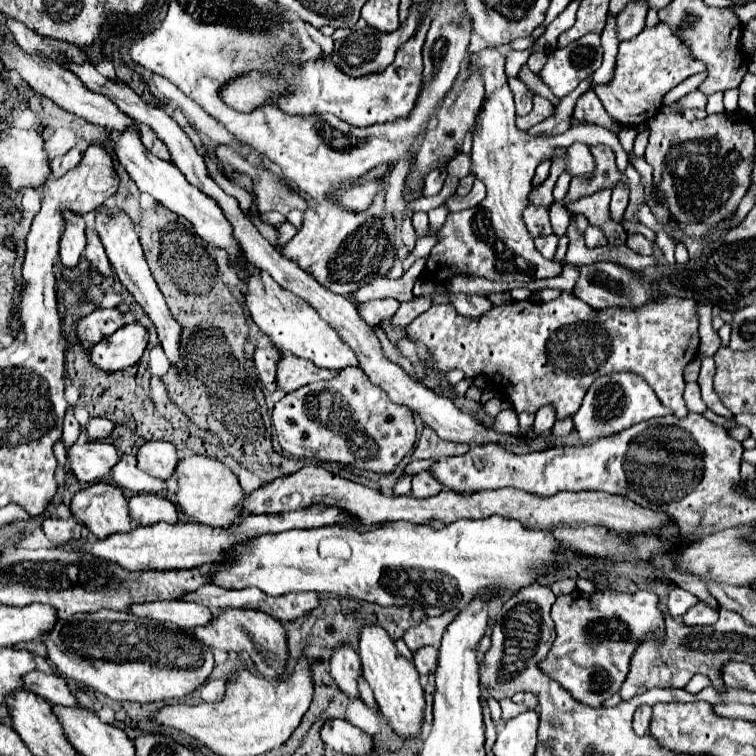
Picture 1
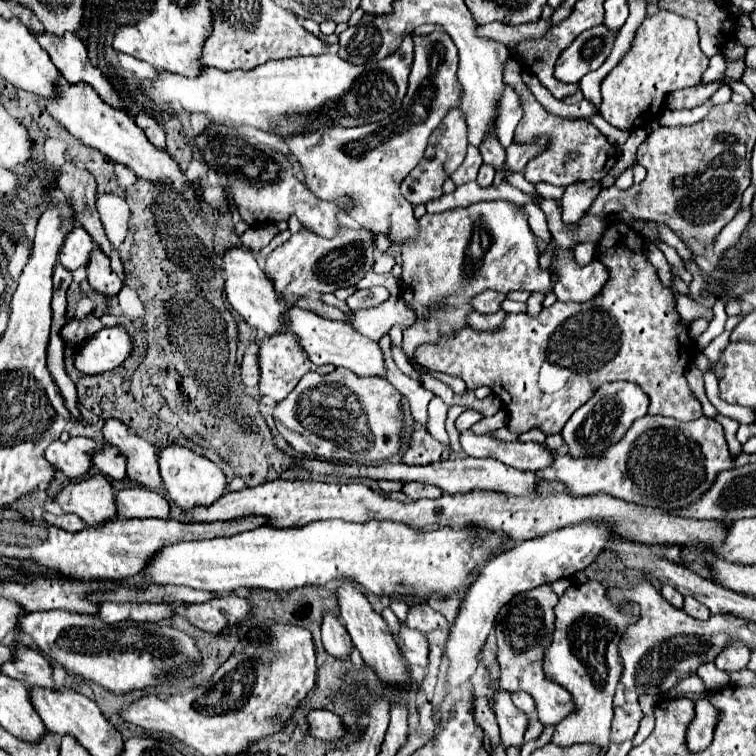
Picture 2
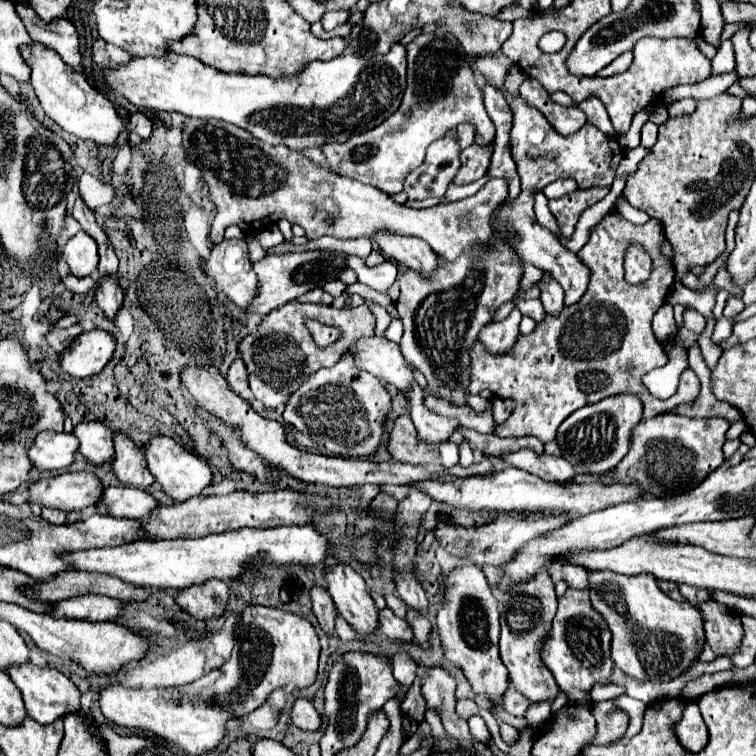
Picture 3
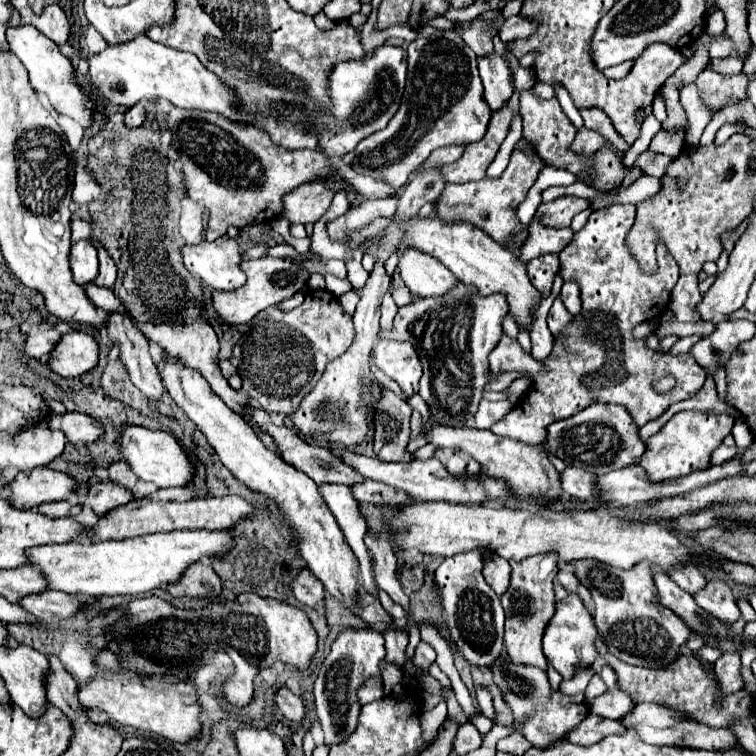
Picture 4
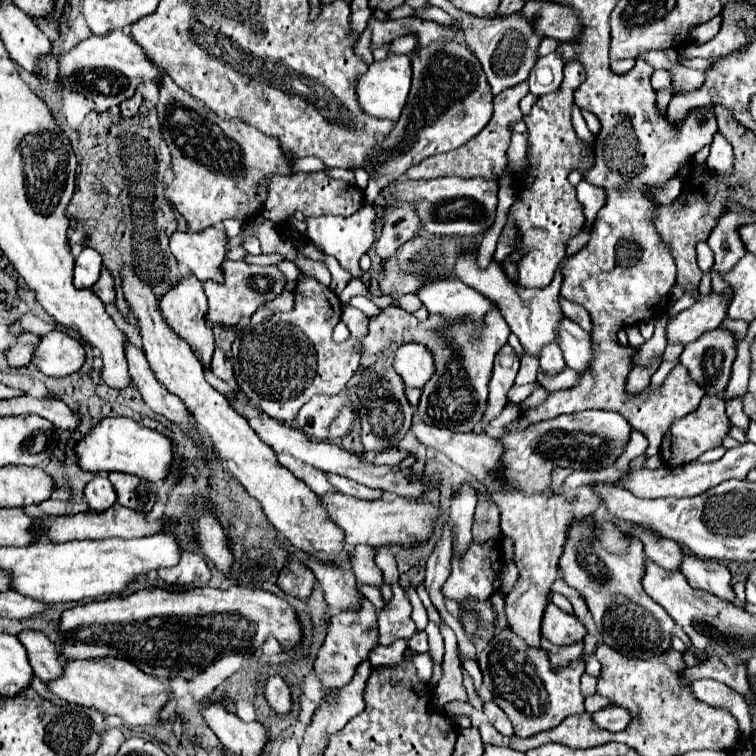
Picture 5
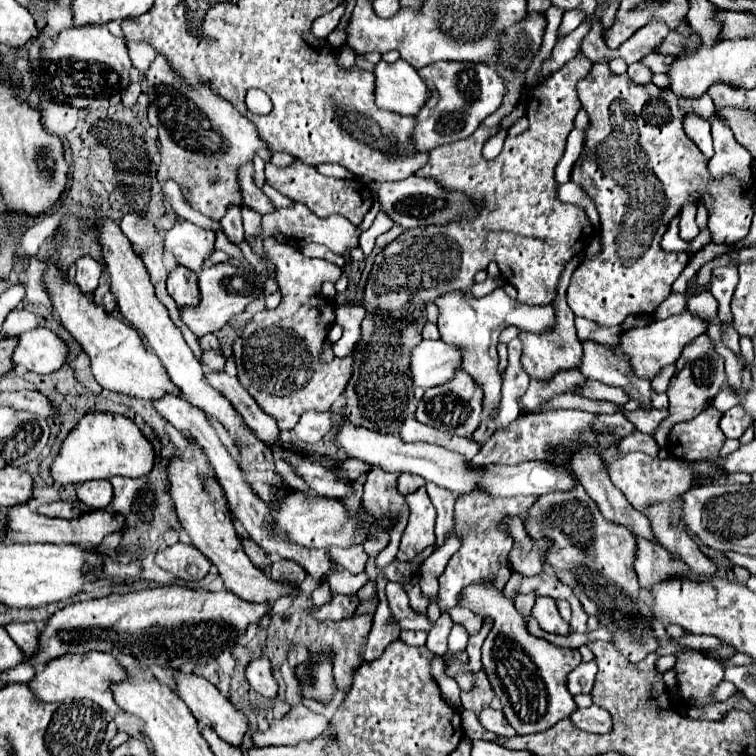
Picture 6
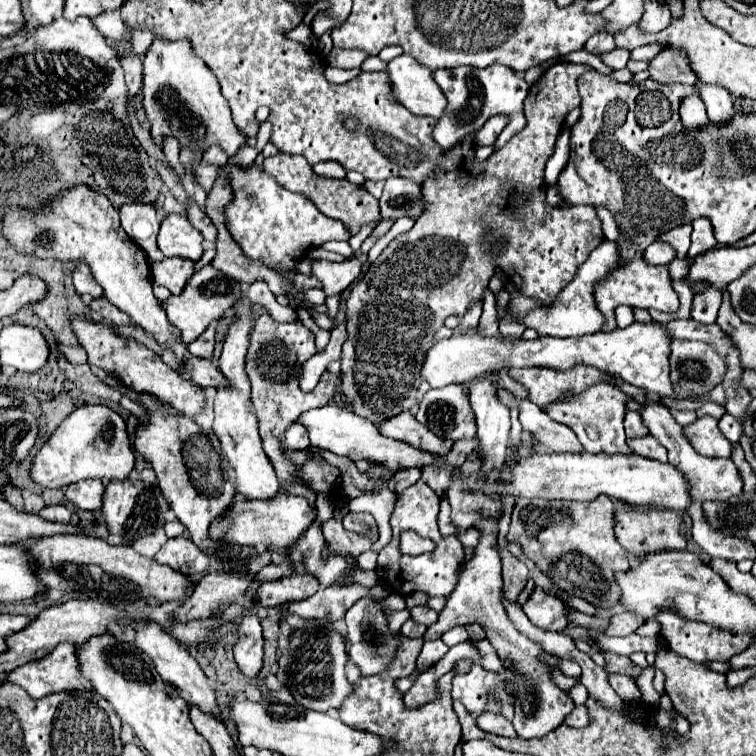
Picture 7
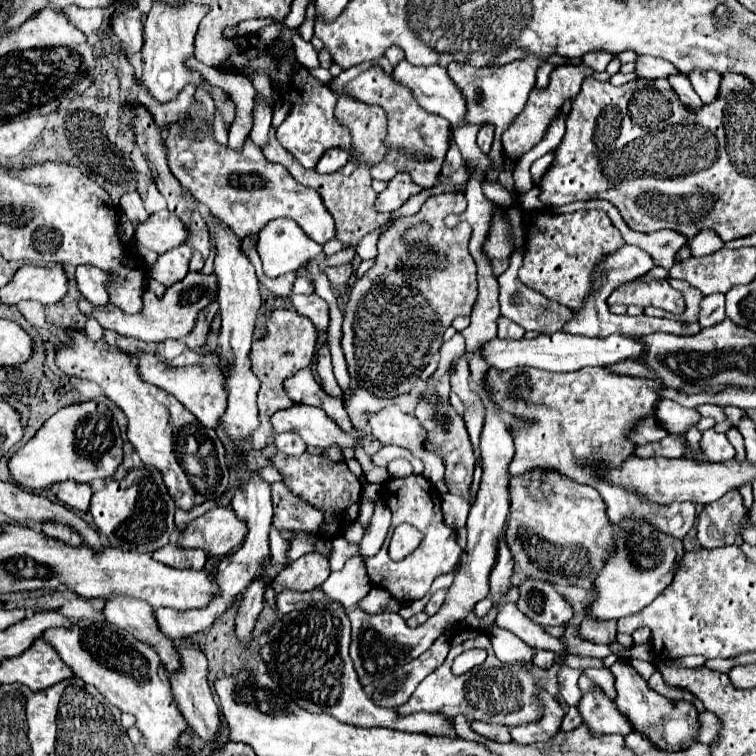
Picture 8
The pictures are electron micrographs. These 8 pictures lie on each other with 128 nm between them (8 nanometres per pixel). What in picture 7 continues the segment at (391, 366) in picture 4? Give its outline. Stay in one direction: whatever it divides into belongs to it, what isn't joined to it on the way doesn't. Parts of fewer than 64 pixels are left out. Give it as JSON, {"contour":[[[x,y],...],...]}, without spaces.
{"contour":[[[634,322],[628,328],[616,328],[612,332],[596,332],[580,338],[554,338],[538,336],[536,340],[522,338],[492,338],[482,334],[454,334],[448,340],[436,342],[424,360],[422,376],[432,388],[444,388],[448,384],[466,384],[484,374],[494,374],[506,368],[554,368],[570,370],[578,364],[598,368],[606,374],[614,374],[624,382],[642,388],[646,392],[656,392],[662,398],[674,394],[668,366],[668,344],[672,336],[660,328],[660,324],[640,324]]]}

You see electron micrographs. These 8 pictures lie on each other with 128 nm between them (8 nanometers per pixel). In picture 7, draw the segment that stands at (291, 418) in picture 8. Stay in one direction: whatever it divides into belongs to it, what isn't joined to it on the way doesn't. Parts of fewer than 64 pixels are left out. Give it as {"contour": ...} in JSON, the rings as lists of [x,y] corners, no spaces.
{"contour":[[[326,404],[326,406],[320,406],[320,408],[308,410],[308,412],[300,414],[298,422],[308,430],[312,446],[318,446],[322,450],[330,450],[338,456],[348,456],[354,462],[370,460],[370,462],[376,462],[376,464],[384,464],[384,466],[388,466],[390,470],[396,472],[398,466],[404,466],[404,468],[418,466],[418,468],[422,468],[426,464],[432,464],[434,458],[436,458],[436,456],[426,456],[424,452],[416,452],[416,448],[412,448],[404,442],[382,436],[370,420],[354,414],[348,408],[340,408],[336,404]]]}

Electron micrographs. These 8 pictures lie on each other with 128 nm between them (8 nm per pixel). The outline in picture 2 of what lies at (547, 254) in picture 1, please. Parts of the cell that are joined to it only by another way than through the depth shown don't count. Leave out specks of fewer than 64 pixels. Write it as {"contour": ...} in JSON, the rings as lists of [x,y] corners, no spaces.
{"contour":[[[527,203],[522,206],[526,214],[528,210],[528,224],[539,240],[542,240],[544,247],[547,247],[551,240],[551,234],[548,230],[547,220],[542,210],[535,203]]]}

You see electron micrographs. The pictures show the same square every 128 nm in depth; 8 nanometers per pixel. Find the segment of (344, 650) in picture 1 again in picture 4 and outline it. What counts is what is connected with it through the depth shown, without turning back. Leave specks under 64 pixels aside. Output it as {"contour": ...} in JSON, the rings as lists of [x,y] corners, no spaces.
{"contour":[[[308,568],[300,570],[298,576],[294,576],[294,580],[290,582],[290,588],[296,600],[300,600],[310,608],[320,608],[324,604],[324,586],[316,576],[312,576]]]}

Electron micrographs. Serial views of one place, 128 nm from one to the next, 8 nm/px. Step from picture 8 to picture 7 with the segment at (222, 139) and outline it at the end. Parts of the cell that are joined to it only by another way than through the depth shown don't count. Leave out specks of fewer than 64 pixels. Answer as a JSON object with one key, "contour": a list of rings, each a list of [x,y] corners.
{"contour":[[[218,144],[210,146],[210,148],[204,152],[204,156],[202,156],[202,158],[204,158],[206,162],[210,162],[210,164],[218,164],[218,166],[224,166],[224,164],[228,162],[228,154],[226,154],[226,152],[222,152]]]}

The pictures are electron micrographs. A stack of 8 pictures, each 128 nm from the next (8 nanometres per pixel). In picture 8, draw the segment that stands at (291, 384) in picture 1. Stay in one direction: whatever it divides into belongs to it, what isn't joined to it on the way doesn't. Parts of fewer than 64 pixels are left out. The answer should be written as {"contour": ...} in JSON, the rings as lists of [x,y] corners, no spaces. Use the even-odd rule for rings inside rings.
{"contour":[[[344,264],[344,266],[327,266],[326,276],[331,284],[334,286],[341,286],[347,284],[350,274],[352,274],[352,266],[350,264]],[[274,310],[270,320],[266,322],[266,328],[268,328],[268,334],[262,340],[254,340],[252,352],[250,352],[252,372],[260,380],[260,390],[258,390],[260,426],[248,438],[248,446],[256,448],[256,450],[262,450],[266,446],[268,436],[272,436],[272,426],[268,424],[268,418],[276,410],[292,406],[288,396],[284,396],[282,380],[312,364],[312,346],[316,346],[316,336],[318,336],[318,332],[310,324],[310,320],[304,320],[304,316],[300,316],[294,310]]]}

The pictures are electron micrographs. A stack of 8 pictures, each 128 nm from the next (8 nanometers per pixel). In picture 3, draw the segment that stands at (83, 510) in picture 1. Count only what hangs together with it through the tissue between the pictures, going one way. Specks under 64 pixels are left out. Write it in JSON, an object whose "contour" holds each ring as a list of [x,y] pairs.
{"contour":[[[64,472],[54,478],[44,478],[28,484],[30,504],[40,504],[60,510],[82,510],[94,506],[102,492],[102,482],[88,472]]]}

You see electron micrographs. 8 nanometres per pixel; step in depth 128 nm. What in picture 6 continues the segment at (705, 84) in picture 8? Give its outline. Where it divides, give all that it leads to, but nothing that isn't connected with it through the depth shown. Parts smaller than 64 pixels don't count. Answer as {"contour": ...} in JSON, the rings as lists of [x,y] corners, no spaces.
{"contour":[[[710,116],[712,138],[714,138],[714,156],[710,158],[710,174],[718,178],[722,174],[742,176],[746,182],[752,178],[752,156],[740,144],[736,144],[732,128],[728,128],[724,116]]]}

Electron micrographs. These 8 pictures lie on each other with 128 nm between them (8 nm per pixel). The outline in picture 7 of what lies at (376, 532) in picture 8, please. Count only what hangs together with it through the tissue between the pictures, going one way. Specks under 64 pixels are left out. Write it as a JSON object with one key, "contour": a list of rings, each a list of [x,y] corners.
{"contour":[[[368,550],[368,552],[362,552],[358,556],[358,564],[360,564],[362,570],[374,570],[376,568],[376,558],[378,558],[378,554],[374,550]]]}

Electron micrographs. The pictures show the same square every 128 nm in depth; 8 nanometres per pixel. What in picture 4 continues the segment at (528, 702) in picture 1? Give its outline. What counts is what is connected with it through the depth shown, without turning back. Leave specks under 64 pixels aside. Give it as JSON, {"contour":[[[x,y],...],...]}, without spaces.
{"contour":[[[496,694],[496,696],[494,696],[494,710],[496,710],[496,716],[494,716],[494,724],[512,726],[512,720],[514,720],[514,716],[512,716],[510,708],[504,704],[504,700],[502,700],[502,696],[500,696],[500,694]]]}

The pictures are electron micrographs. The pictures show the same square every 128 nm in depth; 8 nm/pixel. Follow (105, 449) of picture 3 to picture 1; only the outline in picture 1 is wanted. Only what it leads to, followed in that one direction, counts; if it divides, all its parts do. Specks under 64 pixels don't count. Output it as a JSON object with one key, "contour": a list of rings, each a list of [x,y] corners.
{"contour":[[[122,454],[118,464],[112,466],[112,480],[120,488],[128,488],[132,492],[154,492],[162,490],[162,480],[156,480],[136,468],[136,458],[132,454]]]}

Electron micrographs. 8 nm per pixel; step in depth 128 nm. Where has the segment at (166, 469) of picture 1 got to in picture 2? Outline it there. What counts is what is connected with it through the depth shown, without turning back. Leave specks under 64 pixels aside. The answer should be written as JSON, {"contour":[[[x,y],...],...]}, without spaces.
{"contour":[[[106,420],[104,424],[104,440],[116,446],[126,458],[128,480],[156,490],[162,484],[158,466],[156,466],[156,448],[148,444],[144,438],[128,432],[128,426],[120,420]]]}

